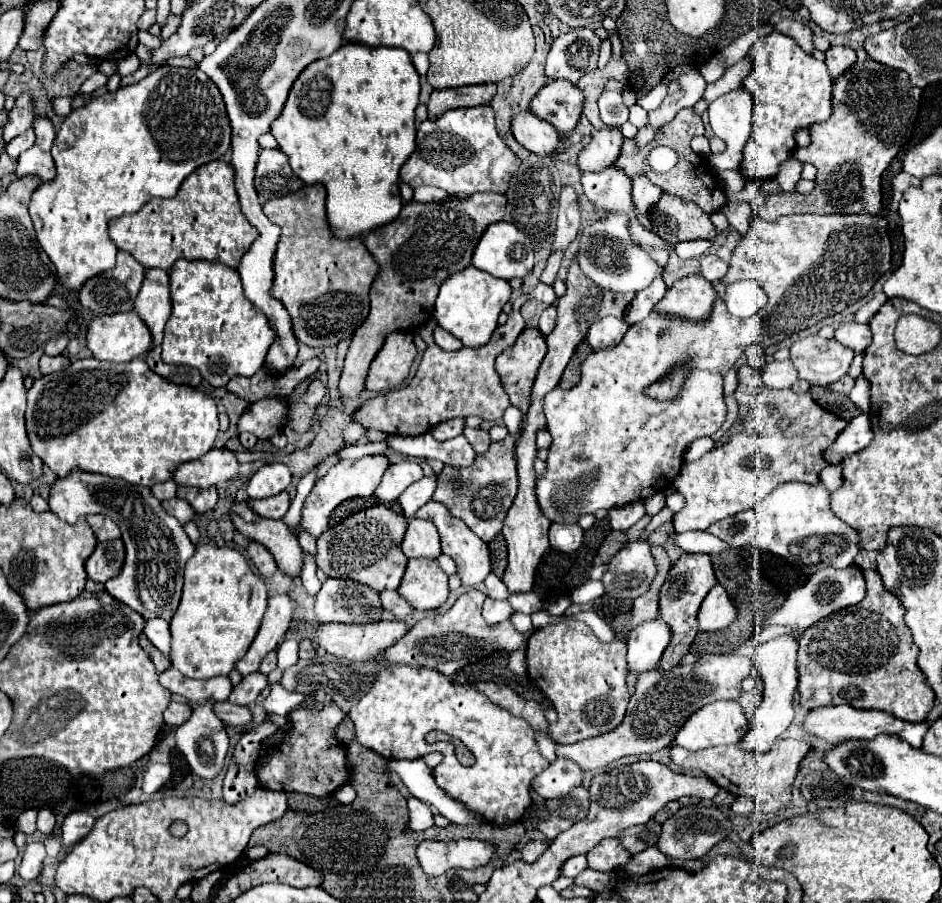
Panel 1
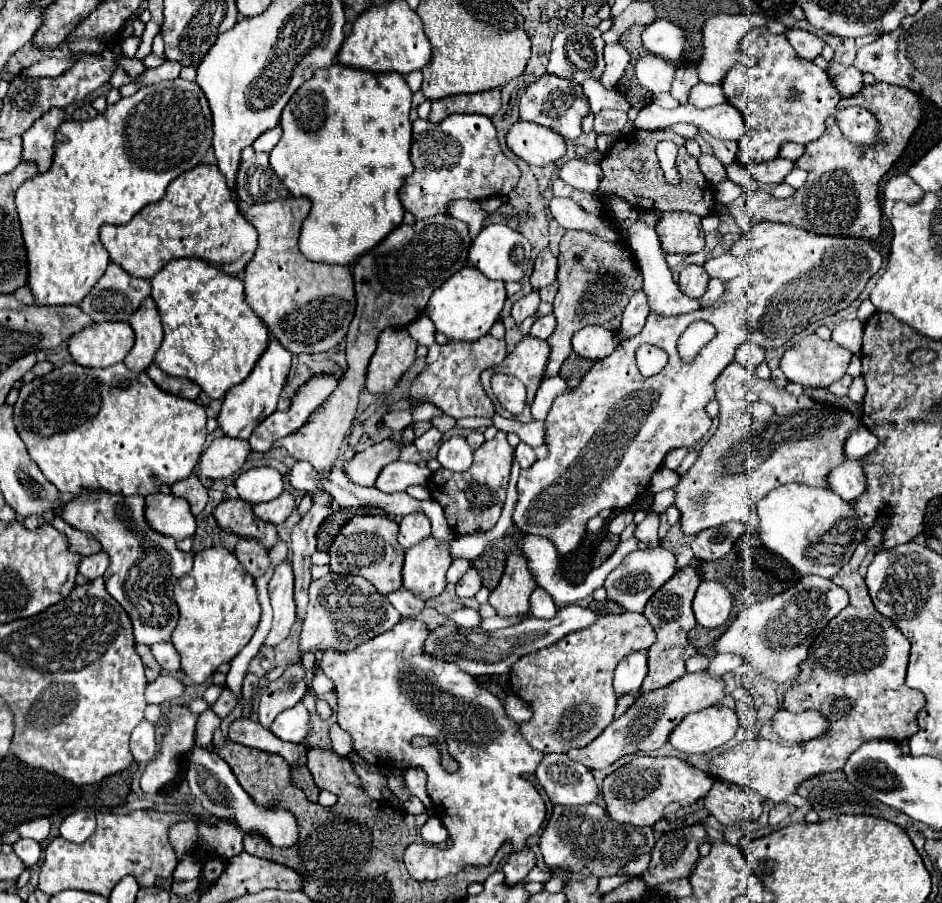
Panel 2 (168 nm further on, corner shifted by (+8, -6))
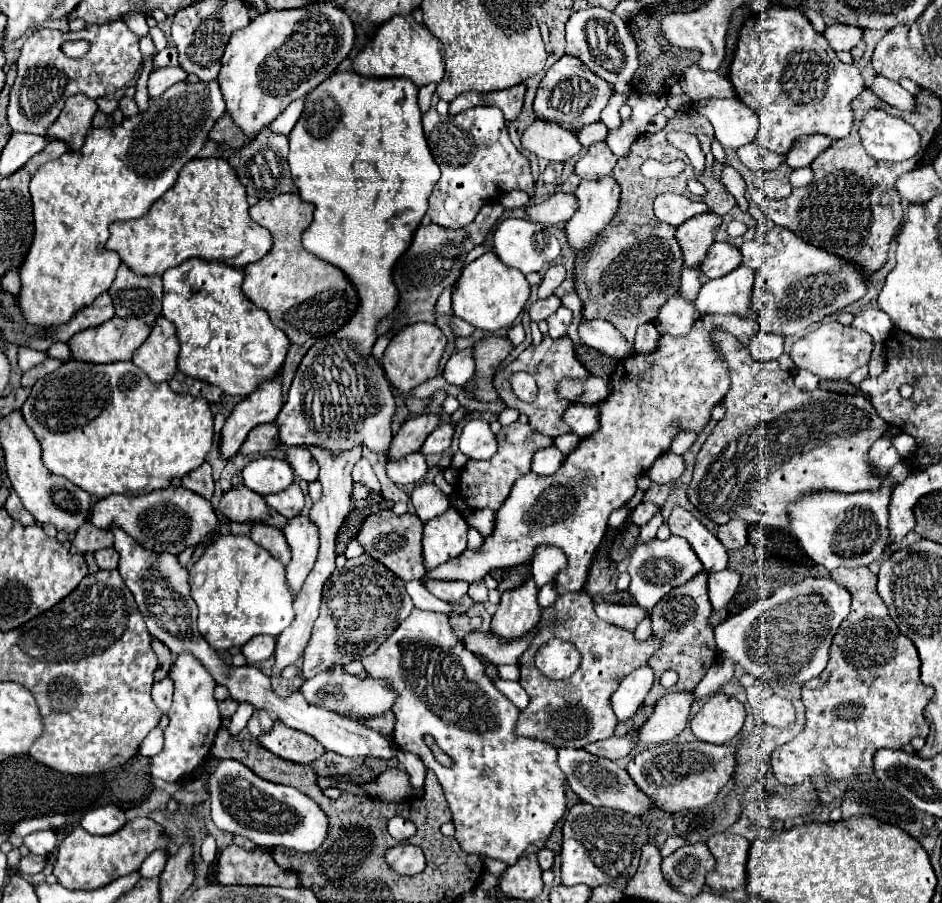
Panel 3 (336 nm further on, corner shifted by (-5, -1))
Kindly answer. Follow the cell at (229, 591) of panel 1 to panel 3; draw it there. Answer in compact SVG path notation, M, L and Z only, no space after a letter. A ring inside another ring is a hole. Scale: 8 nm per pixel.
M220 536L190 568L190 590L198 604L198 630L214 650L244 646L258 634L278 636L294 620L284 566L248 536Z

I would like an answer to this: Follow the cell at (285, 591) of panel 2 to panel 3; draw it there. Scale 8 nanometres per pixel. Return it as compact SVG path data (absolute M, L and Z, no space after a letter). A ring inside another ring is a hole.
M300 514L288 522L288 526L284 528L284 536L292 552L292 560L286 566L286 580L292 590L292 596L296 598L316 562L318 532L316 526L306 516Z

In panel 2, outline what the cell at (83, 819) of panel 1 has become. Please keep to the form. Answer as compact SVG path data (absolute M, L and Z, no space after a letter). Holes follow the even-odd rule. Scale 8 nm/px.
M77 811L69 817L63 819L61 823L61 837L73 843L83 843L85 839L89 839L95 831L95 813L91 811Z

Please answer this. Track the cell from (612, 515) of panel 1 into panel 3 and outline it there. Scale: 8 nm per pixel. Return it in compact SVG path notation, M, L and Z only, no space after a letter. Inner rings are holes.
M642 502L638 504L632 512L630 512L630 520L636 524L636 526L644 526L656 512L658 508L652 504L652 502Z

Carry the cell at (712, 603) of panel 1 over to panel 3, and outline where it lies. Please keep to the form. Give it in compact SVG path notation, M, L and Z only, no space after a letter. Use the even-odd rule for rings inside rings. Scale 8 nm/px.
M732 570L710 572L708 574L708 594L714 610L722 610L728 606L732 596L736 594L740 584L740 574Z

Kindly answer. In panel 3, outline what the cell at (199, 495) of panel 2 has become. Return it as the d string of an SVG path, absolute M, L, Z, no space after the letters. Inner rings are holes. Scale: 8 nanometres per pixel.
M204 462L200 468L192 470L182 478L182 486L200 494L206 500L212 500L214 494L214 480L212 480L212 468L208 462Z

